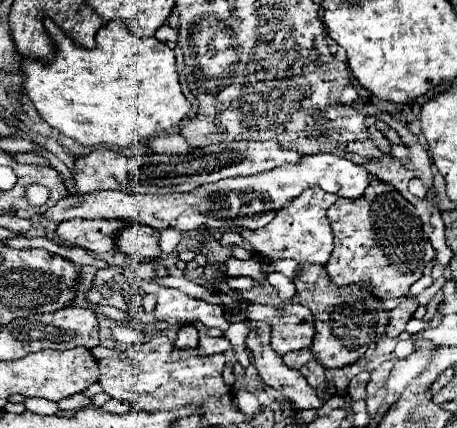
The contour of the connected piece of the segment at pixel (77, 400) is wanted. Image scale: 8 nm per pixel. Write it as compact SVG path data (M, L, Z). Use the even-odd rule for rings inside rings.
M76 393L76 395L70 395L70 397L62 399L62 401L58 403L58 407L60 407L62 411L76 411L76 409L82 409L82 407L86 407L86 405L90 405L90 403L92 403L90 397L86 397L84 393Z

